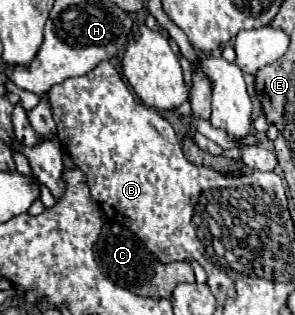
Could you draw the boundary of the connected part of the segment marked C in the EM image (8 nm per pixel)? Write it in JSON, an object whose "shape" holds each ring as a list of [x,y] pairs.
{"shape":[[[106,223],[102,227],[102,233],[96,243],[96,253],[102,265],[102,271],[108,279],[112,279],[116,285],[142,295],[142,297],[164,297],[168,299],[178,283],[192,283],[194,281],[194,271],[190,263],[186,261],[176,261],[176,263],[160,263],[140,241],[134,233],[124,229],[122,225],[116,223]]]}

